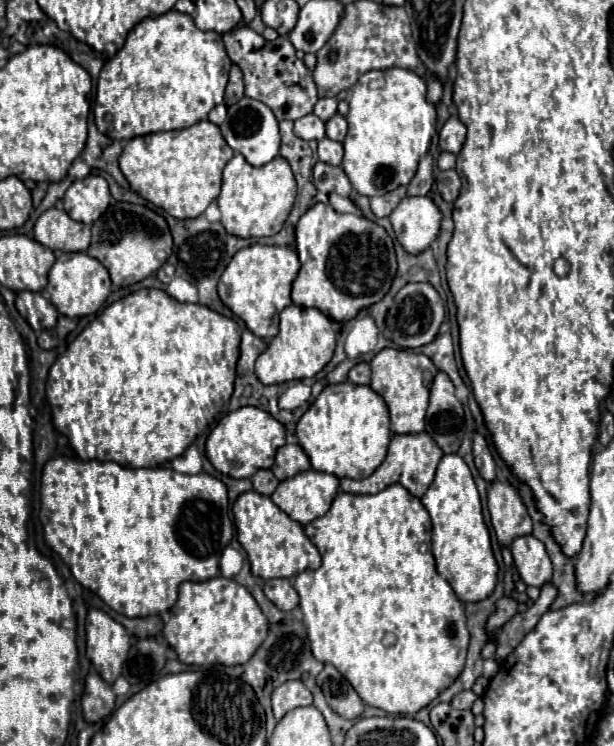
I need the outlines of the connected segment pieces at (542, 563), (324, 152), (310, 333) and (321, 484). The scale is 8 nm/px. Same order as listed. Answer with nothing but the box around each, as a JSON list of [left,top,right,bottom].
[[511,534,553,588],[319,138,343,166],[255,304,335,384],[271,472,339,524]]

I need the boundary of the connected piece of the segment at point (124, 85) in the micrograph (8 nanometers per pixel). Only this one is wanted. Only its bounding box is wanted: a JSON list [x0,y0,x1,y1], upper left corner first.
[93,10,231,140]

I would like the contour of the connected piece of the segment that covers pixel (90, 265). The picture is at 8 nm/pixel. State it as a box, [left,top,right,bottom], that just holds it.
[45,252,111,318]

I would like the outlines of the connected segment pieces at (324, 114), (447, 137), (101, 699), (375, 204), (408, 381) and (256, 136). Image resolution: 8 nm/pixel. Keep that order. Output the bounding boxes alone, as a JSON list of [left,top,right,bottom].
[[313,96,337,122],[439,114,467,154],[81,672,115,724],[371,186,407,216],[371,348,437,434],[221,96,281,166]]

